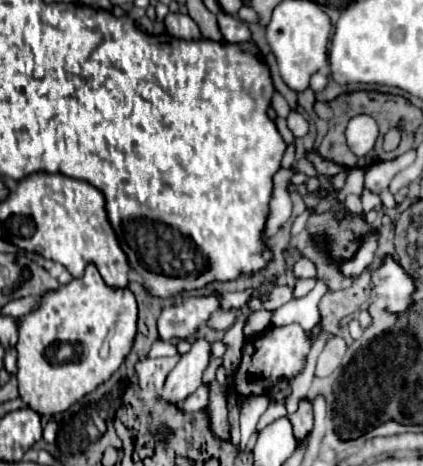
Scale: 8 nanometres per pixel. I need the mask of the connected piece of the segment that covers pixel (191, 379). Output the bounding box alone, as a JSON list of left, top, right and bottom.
[161,339,209,405]

